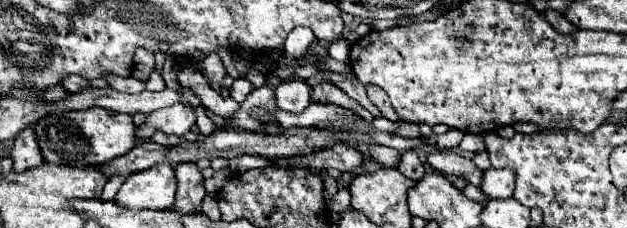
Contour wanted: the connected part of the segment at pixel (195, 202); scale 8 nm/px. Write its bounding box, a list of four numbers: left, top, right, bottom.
[175,162,205,212]

